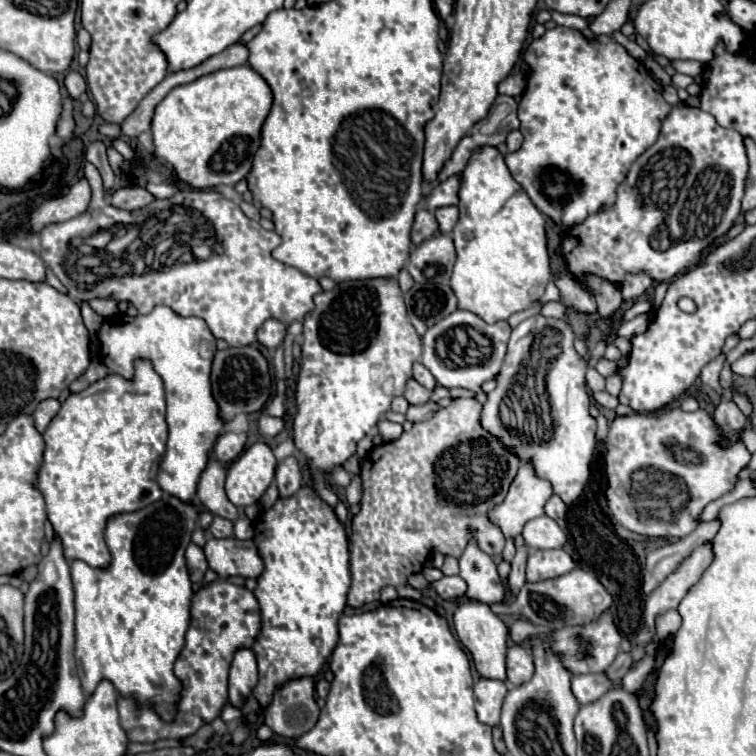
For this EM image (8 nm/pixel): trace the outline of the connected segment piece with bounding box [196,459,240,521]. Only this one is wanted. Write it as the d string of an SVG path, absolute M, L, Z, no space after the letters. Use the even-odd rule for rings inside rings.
M210 459L206 471L200 477L196 497L212 515L224 517L228 521L236 521L240 517L240 513L238 513L236 505L232 505L226 495L224 479L226 479L226 469L218 461Z

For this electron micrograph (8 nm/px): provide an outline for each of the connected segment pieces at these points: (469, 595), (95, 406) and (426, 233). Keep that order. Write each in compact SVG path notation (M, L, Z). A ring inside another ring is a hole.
M470 543L470 547L466 547L466 551L458 561L460 561L458 575L468 585L466 593L460 597L462 601L480 601L486 605L508 601L510 591L500 579L498 569L490 555L486 555L478 547L474 547L474 543Z
M146 361L136 363L136 375L132 381L126 381L120 375L108 375L80 393L68 395L58 415L44 431L44 461L34 481L34 487L44 497L48 521L52 523L54 535L62 543L64 557L68 561L80 559L98 569L106 569L110 565L110 561L106 561L104 543L106 521L120 513L140 511L162 497L162 489L156 483L156 471L160 465L158 459L162 459L166 449L166 437L164 383Z
M418 209L414 225L412 225L412 243L420 245L428 237L432 237L436 231L438 231L438 223L436 223L434 215L426 209Z

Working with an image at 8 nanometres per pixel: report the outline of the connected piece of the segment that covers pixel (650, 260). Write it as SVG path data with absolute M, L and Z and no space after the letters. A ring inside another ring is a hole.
M684 103L674 105L662 123L658 141L640 155L640 173L636 173L634 167L628 179L618 185L614 205L592 213L582 223L568 229L568 235L562 241L566 273L576 279L596 275L614 285L620 285L630 273L646 273L654 281L672 281L676 275L700 265L704 251L722 239L734 225L740 215L746 175L748 159L738 131L720 127L716 119L702 109L686 107Z

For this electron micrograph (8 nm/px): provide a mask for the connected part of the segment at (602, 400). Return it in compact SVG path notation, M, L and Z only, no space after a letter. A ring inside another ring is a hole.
M607 391L593 393L596 402L608 409L615 409L619 405L617 397L612 397Z

